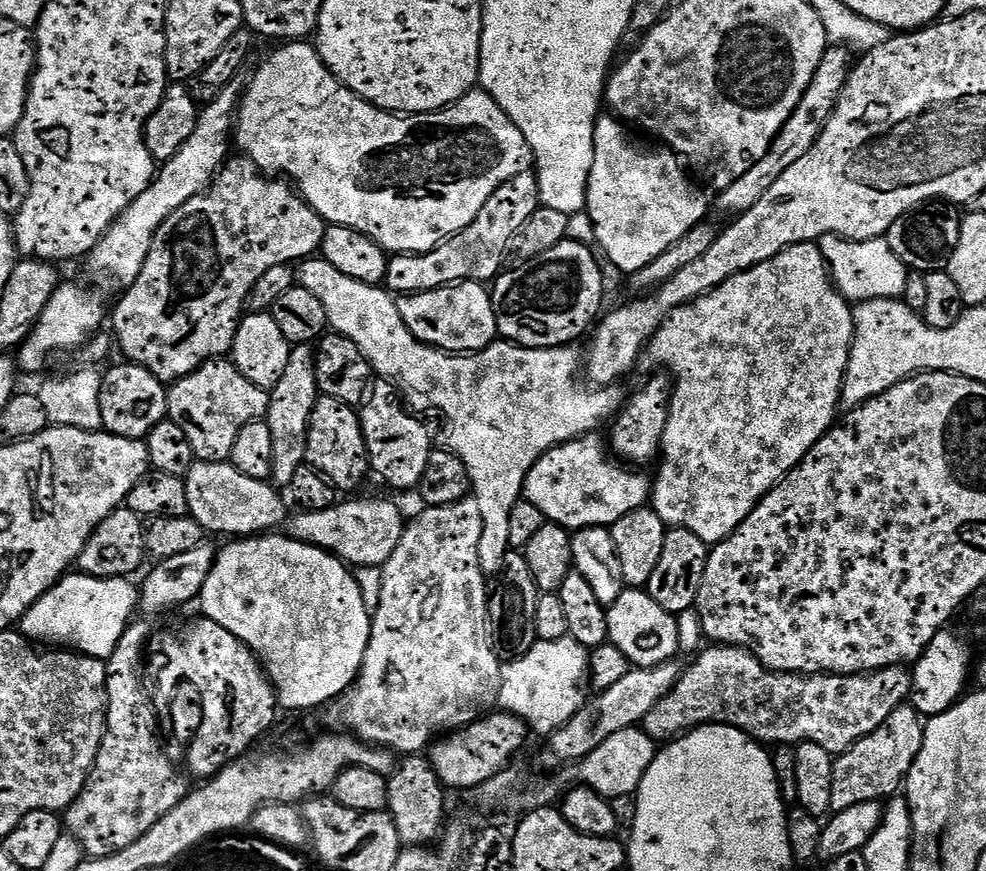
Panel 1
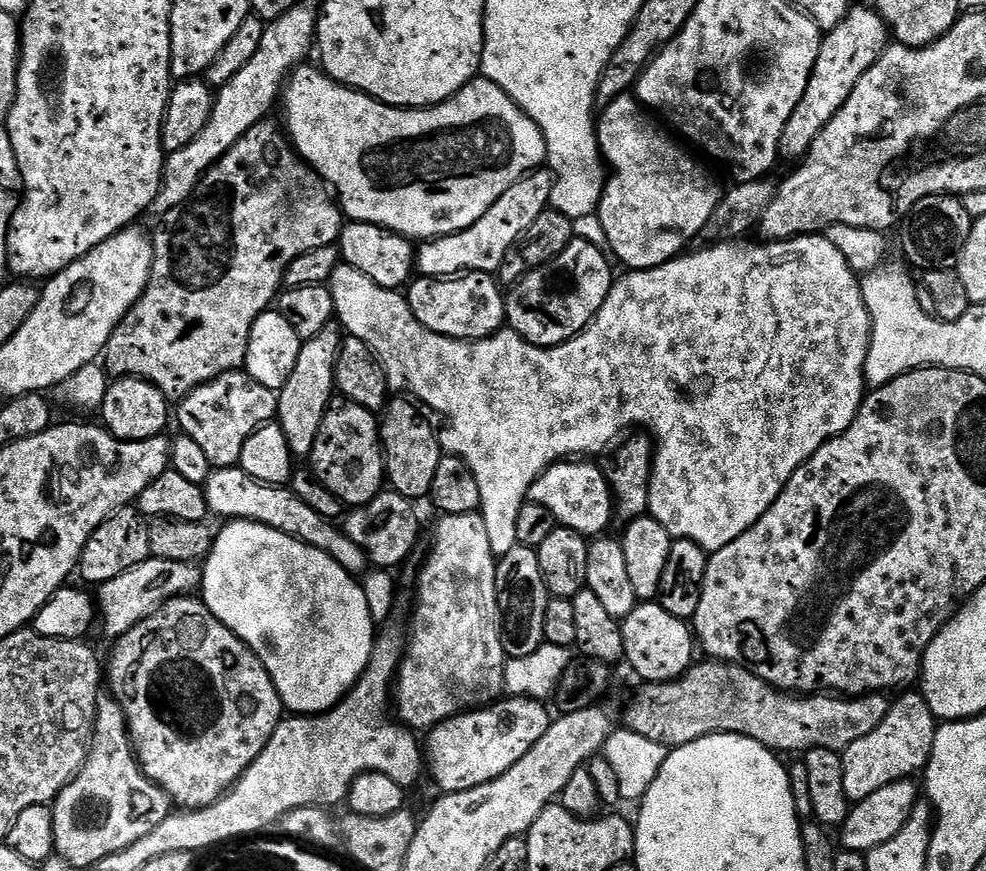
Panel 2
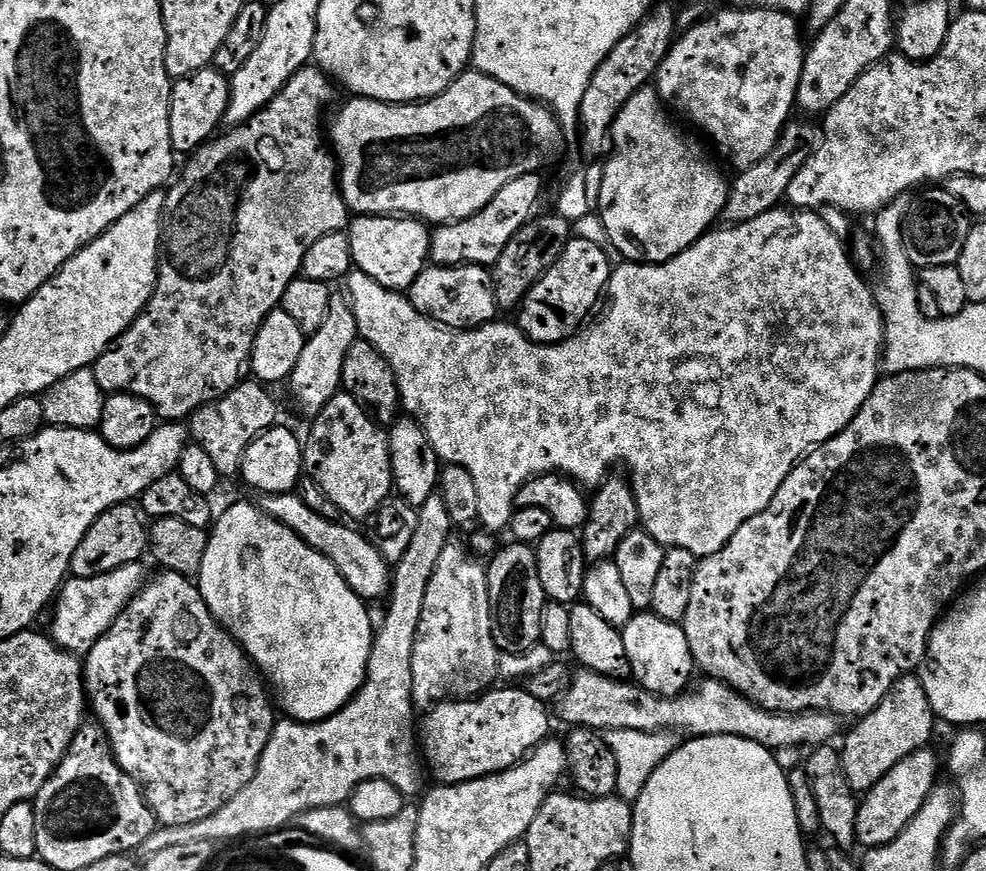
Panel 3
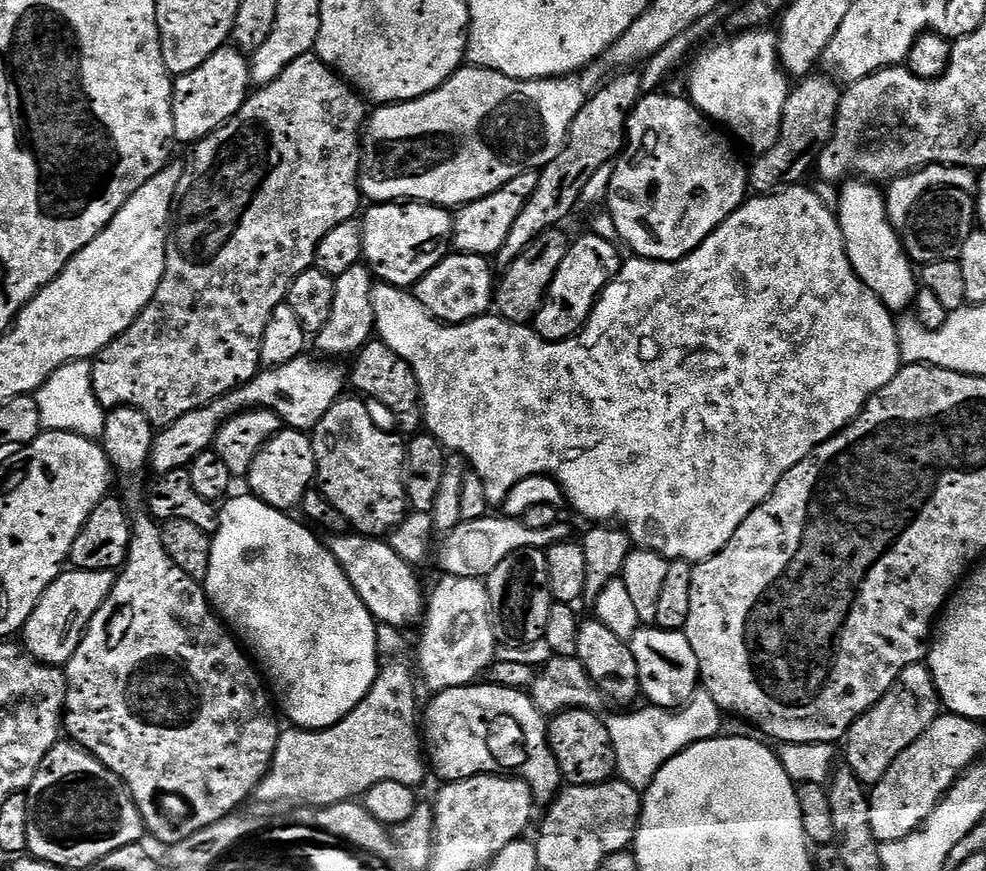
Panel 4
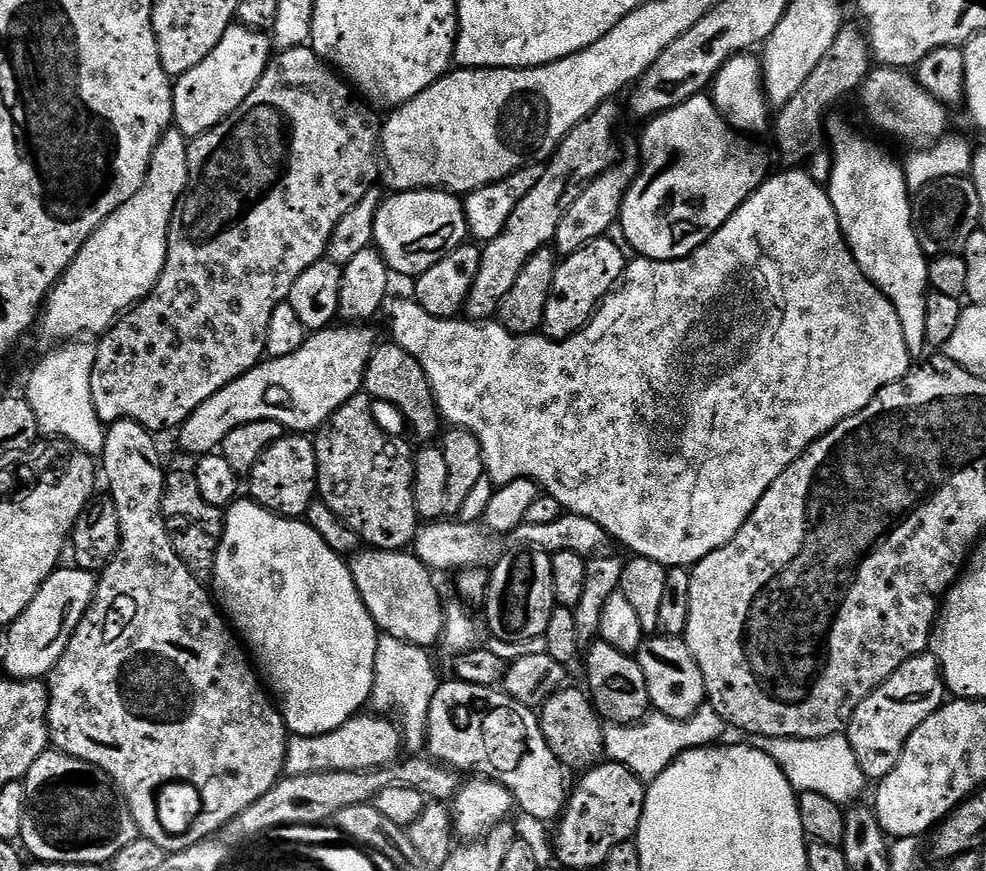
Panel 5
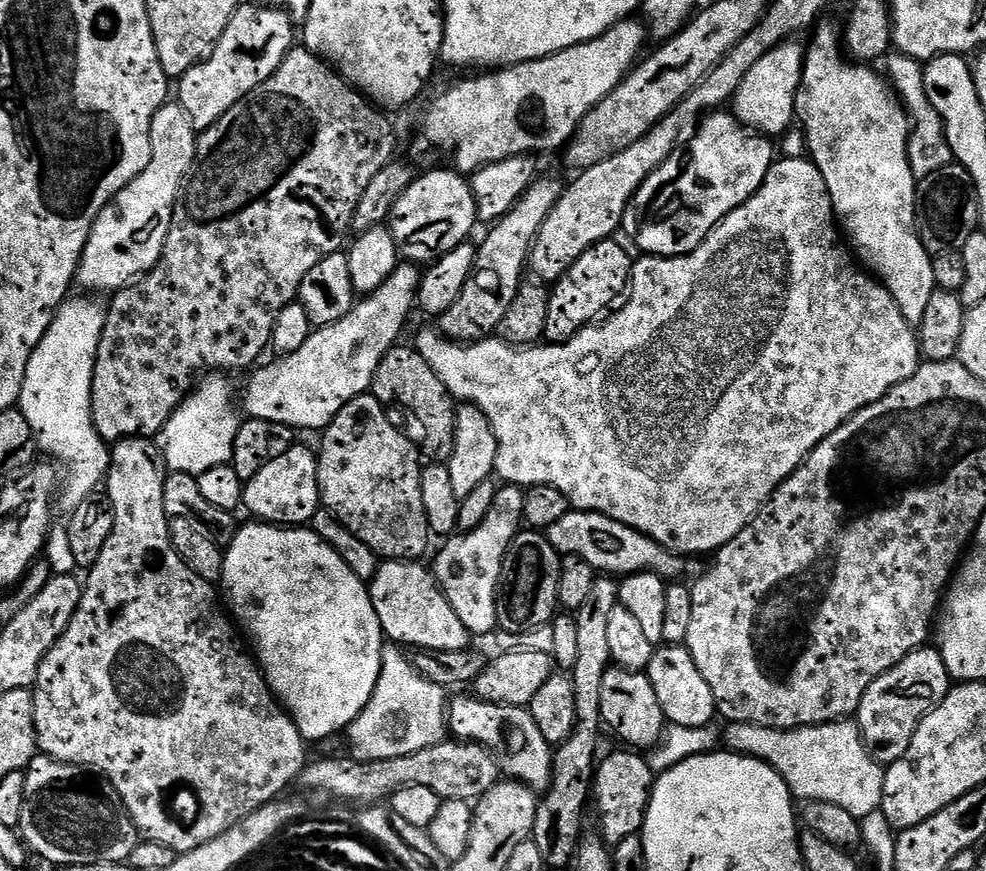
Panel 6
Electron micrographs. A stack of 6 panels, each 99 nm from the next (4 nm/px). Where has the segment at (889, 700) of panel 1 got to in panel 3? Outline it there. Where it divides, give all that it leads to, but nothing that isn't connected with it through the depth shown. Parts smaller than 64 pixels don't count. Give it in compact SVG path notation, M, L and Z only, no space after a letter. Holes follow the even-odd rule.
M587 670L577 673L577 676L575 673L571 677L570 686L564 691L564 695L555 701L554 709L560 715L561 722L568 724L567 726L589 728L599 734L614 730L675 730L680 734L689 732L687 735L692 738L737 736L769 750L800 748L803 744L808 744L809 749L828 746L835 741L832 739L836 735L841 735L841 717L833 716L831 712L771 712L754 701L747 700L738 690L720 680L704 678L700 685L697 683L679 696L659 696L628 680L615 680Z

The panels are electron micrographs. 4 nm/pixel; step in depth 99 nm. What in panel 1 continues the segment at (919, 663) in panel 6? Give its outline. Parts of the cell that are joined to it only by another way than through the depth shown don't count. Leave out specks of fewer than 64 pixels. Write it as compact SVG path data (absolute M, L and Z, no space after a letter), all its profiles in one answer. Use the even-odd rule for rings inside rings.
M905 702L890 714L890 718L886 718L886 722L882 722L882 726L878 726L878 730L839 753L834 760L832 812L850 810L850 806L858 806L858 802L884 802L895 797L899 793L896 791L905 787L908 772L918 758L918 750L922 750L924 726L920 713L911 703Z

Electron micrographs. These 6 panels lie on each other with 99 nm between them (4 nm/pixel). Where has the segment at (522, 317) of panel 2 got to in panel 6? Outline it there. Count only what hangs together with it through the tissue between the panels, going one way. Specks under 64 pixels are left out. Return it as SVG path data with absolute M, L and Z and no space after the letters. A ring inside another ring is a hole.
M611 238L586 249L582 258L578 258L578 262L574 262L574 266L570 266L570 270L566 270L566 274L551 285L544 340L550 344L565 344L597 318L603 317L629 287L633 263L634 260Z

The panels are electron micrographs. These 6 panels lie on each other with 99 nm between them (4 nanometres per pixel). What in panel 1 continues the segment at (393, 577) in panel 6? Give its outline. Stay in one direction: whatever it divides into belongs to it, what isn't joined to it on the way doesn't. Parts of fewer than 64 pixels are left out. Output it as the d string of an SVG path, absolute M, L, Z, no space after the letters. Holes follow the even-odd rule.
M203 462L193 463L188 475L184 477L186 496L190 498L188 511L192 519L198 521L204 527L205 533L221 532L224 538L252 538L257 534L268 534L285 523L284 500L279 491L271 483L246 478L230 462L222 464L205 464Z

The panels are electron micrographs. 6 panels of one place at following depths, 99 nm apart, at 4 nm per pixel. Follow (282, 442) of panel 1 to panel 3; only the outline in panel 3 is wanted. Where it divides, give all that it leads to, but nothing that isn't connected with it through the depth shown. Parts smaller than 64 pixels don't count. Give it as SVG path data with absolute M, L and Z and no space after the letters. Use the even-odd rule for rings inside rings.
M333 294L326 322L322 322L322 326L318 326L318 330L305 339L302 358L298 358L298 366L294 366L290 377L296 404L308 418L315 418L341 391L342 362L346 362L350 346L354 346L359 336L358 322L354 318L354 310L347 295Z

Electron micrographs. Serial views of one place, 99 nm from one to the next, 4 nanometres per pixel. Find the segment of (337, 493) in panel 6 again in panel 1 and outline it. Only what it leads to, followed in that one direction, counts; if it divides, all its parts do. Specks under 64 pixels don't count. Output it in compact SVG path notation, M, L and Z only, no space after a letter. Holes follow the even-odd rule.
M326 395L317 399L316 408L312 411L312 422L308 426L307 463L317 468L335 486L337 493L352 494L355 488L363 486L364 479L370 476L368 447L360 425L360 413L353 405L338 402L338 398Z

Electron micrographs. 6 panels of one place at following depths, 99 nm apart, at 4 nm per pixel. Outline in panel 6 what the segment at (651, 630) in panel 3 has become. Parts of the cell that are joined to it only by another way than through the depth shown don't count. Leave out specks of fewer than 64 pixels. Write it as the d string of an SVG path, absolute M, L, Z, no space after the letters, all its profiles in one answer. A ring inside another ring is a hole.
M657 647L650 658L646 674L654 686L654 694L658 694L658 704L662 706L664 719L669 725L677 728L697 728L712 724L717 719L714 694L710 694L710 686L706 686L706 678L698 674L698 666L694 666L694 658L687 647Z

